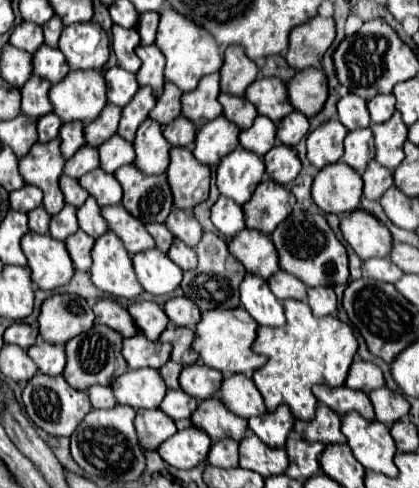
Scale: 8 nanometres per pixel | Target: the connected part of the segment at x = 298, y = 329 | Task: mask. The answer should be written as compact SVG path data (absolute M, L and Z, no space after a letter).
M284 300L286 324L280 328L260 326L254 348L258 354L268 356L266 366L254 372L252 380L264 396L268 412L276 410L280 404L288 404L294 418L312 420L316 410L316 396L312 394L312 386L326 382L330 386L344 386L348 368L358 350L356 336L348 324L338 320L336 316L316 318L306 302L300 300Z

